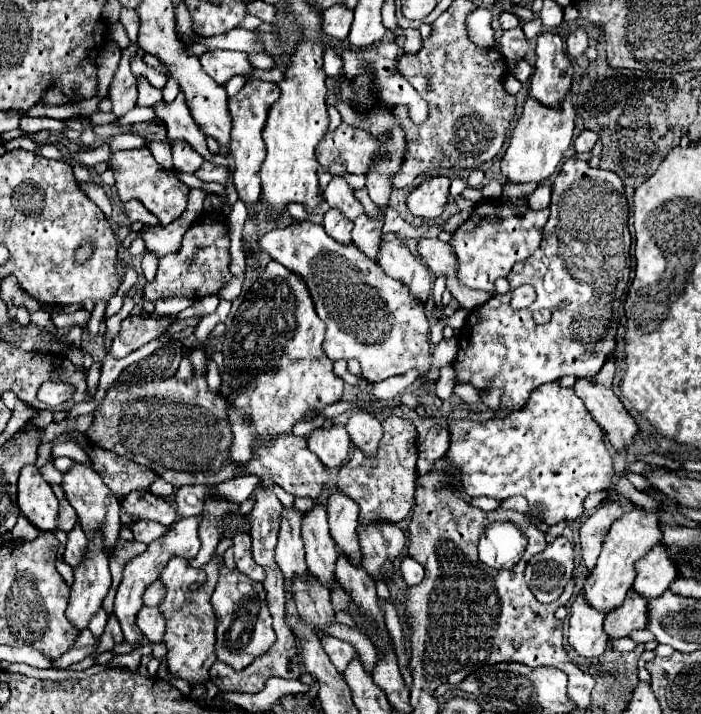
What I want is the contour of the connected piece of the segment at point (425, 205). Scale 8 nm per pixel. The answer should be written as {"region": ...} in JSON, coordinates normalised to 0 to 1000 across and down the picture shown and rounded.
{"region":[[[615,248],[603,259],[598,259],[581,279],[581,293],[586,301],[601,307],[623,307],[638,287],[641,279],[638,248]]]}

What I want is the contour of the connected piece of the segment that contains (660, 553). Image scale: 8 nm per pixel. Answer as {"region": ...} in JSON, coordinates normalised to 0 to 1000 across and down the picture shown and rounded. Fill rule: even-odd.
{"region":[[[940,763],[906,789],[906,800],[909,805],[903,825],[920,839],[940,836],[940,831],[946,831],[957,819],[957,814],[963,814],[963,789]]]}

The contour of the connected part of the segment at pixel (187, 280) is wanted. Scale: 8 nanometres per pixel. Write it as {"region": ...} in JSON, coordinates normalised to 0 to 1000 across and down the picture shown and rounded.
{"region":[[[315,297],[291,298],[287,307],[272,312],[261,329],[261,343],[255,354],[235,357],[227,363],[224,388],[218,396],[210,396],[204,416],[213,422],[241,419],[241,416],[270,416],[290,419],[292,413],[307,413],[330,391],[327,385],[327,324],[324,310]]]}

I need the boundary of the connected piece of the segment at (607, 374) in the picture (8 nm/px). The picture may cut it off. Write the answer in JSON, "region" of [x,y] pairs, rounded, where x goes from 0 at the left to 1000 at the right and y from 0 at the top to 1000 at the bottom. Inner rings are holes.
{"region":[[[866,503],[863,511],[857,514],[857,520],[849,528],[823,531],[820,539],[817,539],[817,548],[820,548],[820,553],[826,553],[835,562],[835,570],[849,584],[849,590],[860,598],[872,623],[886,632],[886,629],[892,629],[903,620],[903,612],[909,609],[909,595],[906,595],[903,584],[892,576],[883,556],[874,550],[874,525],[877,525],[877,508],[874,508],[874,503]]]}

